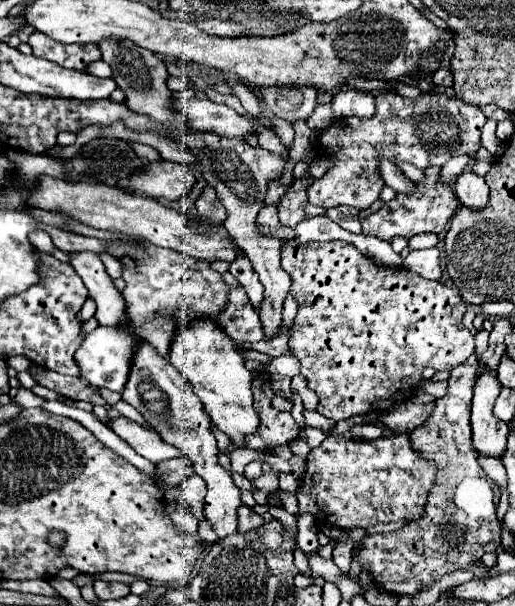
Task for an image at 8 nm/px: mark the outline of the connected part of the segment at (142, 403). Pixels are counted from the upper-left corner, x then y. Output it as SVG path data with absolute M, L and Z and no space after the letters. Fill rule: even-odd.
M139 343L135 349L135 361L131 367L129 381L123 389L123 401L133 405L145 417L145 421L153 429L157 429L159 437L165 443L181 449L183 457L191 463L193 471L205 481L207 495L205 495L205 509L203 511L205 511L205 517L211 521L213 531L221 539L237 533L237 509L241 505L241 497L239 497L241 491L235 487L231 475L219 465L219 457L217 457L219 451L215 445L215 435L211 431L211 419L205 415L197 395L193 395L191 383L165 357L155 353L149 343ZM153 389L161 391L161 395L163 395L161 399L167 405L167 409L157 411L157 399L149 401L145 397Z

